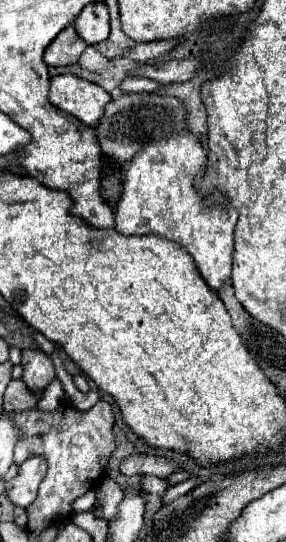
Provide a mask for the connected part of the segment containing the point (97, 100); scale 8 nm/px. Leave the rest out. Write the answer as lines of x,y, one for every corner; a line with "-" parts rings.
54,75
50,79
48,99
52,105
74,115
84,125
94,127
104,113
104,105
112,97
100,85
94,85
86,79
74,75

